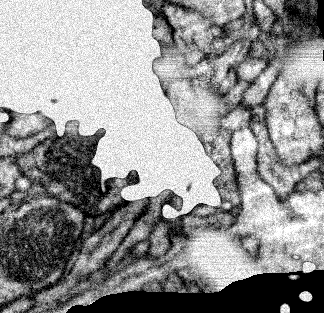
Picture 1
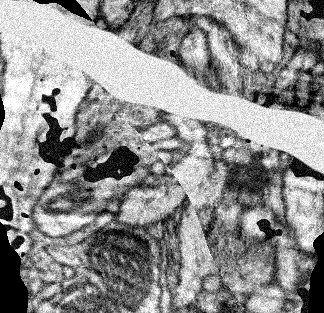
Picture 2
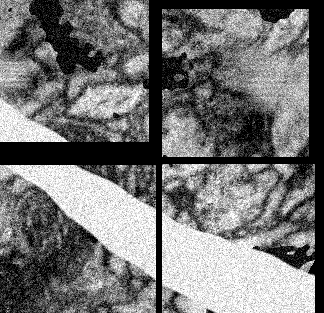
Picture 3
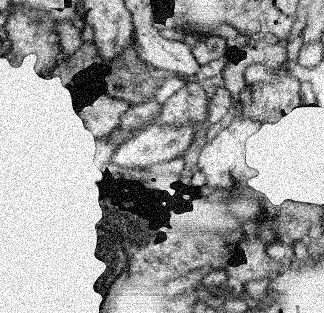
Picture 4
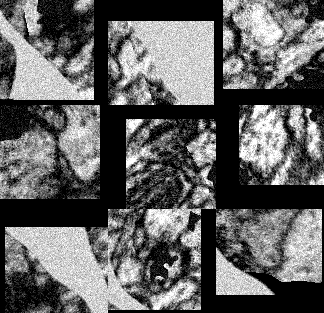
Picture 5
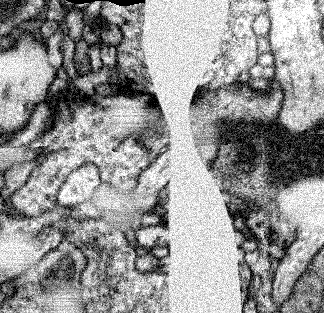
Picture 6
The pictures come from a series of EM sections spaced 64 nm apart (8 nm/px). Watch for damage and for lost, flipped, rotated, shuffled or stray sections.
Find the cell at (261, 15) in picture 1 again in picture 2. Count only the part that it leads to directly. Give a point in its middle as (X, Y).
(303, 89)

